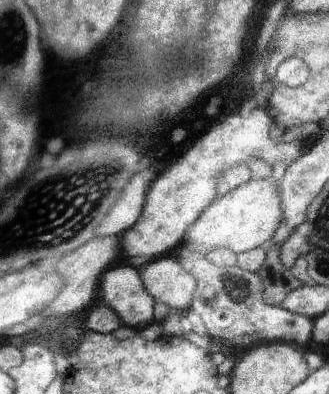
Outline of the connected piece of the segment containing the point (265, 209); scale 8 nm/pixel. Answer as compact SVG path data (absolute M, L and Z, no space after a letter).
M273 179L253 180L223 197L217 197L204 211L204 217L200 217L200 221L197 220L192 225L192 233L188 233L188 239L204 239L204 245L208 245L204 247L204 251L221 247L238 255L271 243L281 221L282 199L278 183Z

